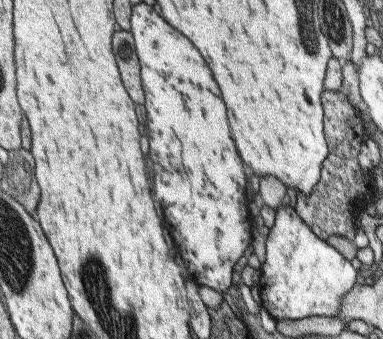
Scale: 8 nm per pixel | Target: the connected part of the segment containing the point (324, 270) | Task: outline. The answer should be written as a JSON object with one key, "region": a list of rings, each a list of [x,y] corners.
{"region":[[[280,205],[265,243],[264,262],[258,278],[261,306],[276,321],[312,316],[332,317],[340,313],[344,293],[353,289],[356,269],[328,243],[320,241],[294,213],[294,208]]]}

